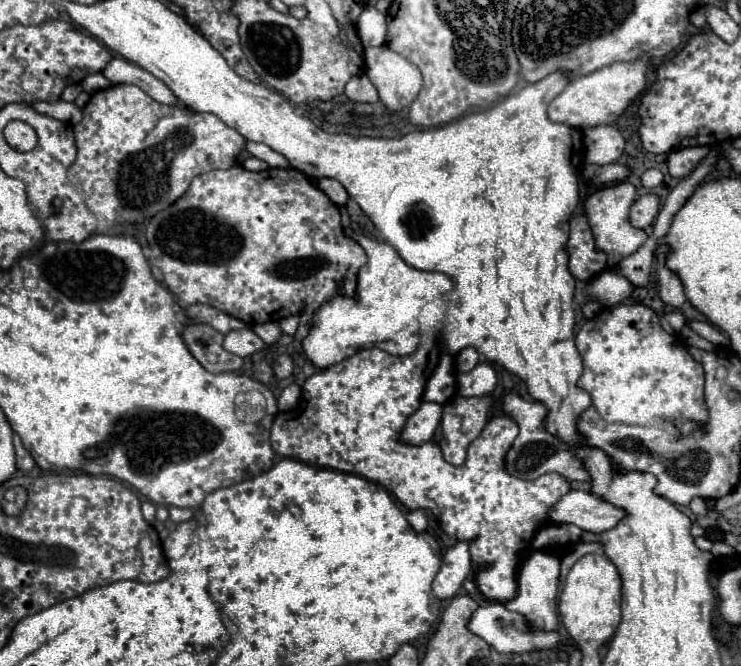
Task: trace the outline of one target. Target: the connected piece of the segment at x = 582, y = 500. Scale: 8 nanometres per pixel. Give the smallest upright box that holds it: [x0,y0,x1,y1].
[548,490,626,534]

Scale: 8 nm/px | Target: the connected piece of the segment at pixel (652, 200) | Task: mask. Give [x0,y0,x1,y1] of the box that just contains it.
[630,194,660,228]

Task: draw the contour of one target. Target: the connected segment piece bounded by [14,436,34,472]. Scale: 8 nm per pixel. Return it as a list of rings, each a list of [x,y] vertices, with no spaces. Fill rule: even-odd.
[[[14,436],[14,448],[16,448],[16,466],[18,466],[18,470],[24,470],[24,472],[32,470],[34,460],[32,460],[30,452],[22,446],[22,440],[18,436]]]

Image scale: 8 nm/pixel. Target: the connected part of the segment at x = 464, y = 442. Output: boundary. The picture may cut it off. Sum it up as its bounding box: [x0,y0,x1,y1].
[440,396,494,466]

